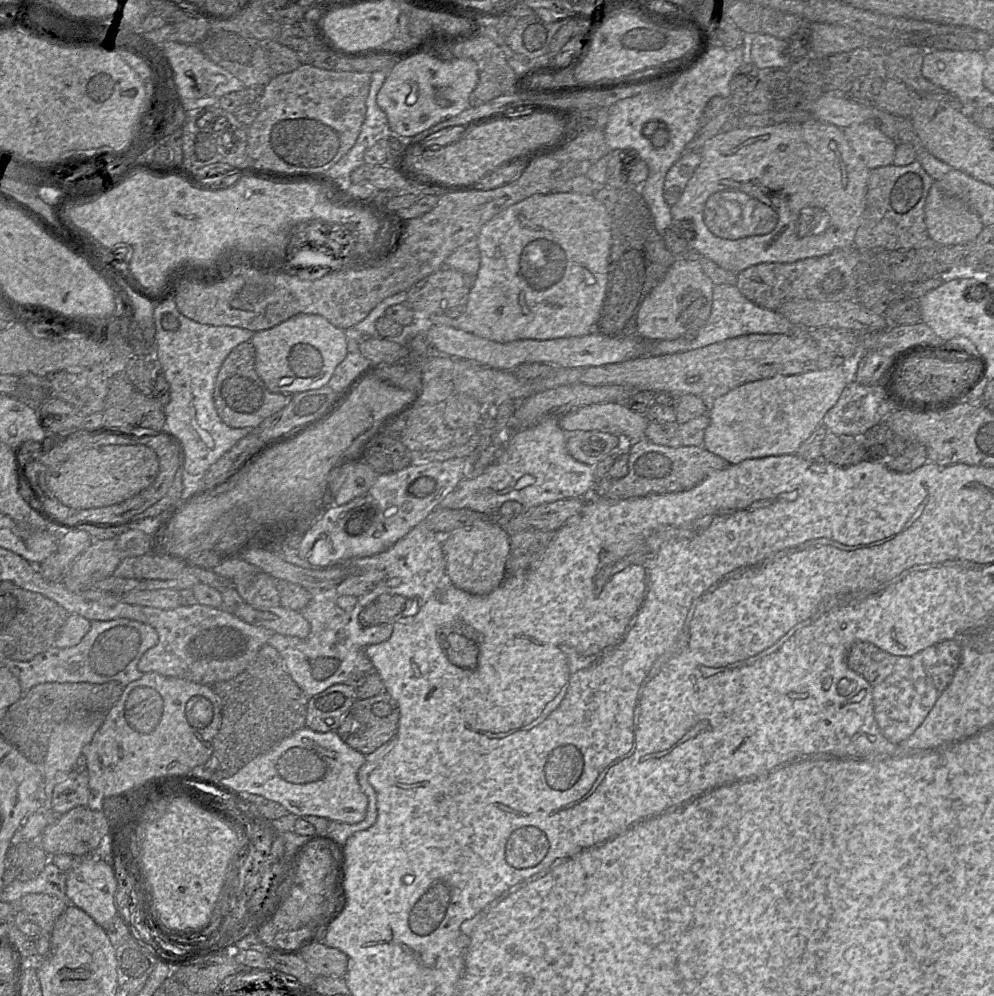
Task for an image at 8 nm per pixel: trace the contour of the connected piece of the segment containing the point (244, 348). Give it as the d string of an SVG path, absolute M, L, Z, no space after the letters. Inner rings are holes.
M250 341L237 345L224 360L214 387L214 402L220 418L234 428L258 427L262 421L280 411L291 395L271 392L255 370L255 348Z

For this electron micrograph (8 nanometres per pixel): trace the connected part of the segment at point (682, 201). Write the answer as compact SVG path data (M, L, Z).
M817 119L805 123L781 123L766 127L738 128L714 136L704 144L699 153L701 160L698 167L688 181L678 202L670 206L674 222L687 222L685 230L690 230L689 238L687 238L689 249L696 250L719 267L739 274L759 264L793 263L803 259L825 256L838 249L854 247L855 235L865 209L871 170L854 152L843 129Z

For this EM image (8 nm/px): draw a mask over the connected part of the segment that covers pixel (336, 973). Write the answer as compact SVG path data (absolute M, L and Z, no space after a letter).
M315 939L301 953L309 968L321 976L344 977L348 967L348 957L337 948L326 946Z

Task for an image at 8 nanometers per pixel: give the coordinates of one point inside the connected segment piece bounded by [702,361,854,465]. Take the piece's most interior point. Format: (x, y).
(770, 417)

